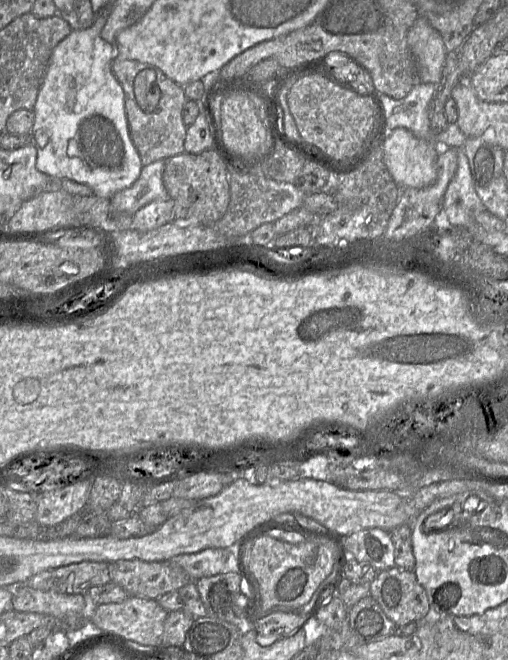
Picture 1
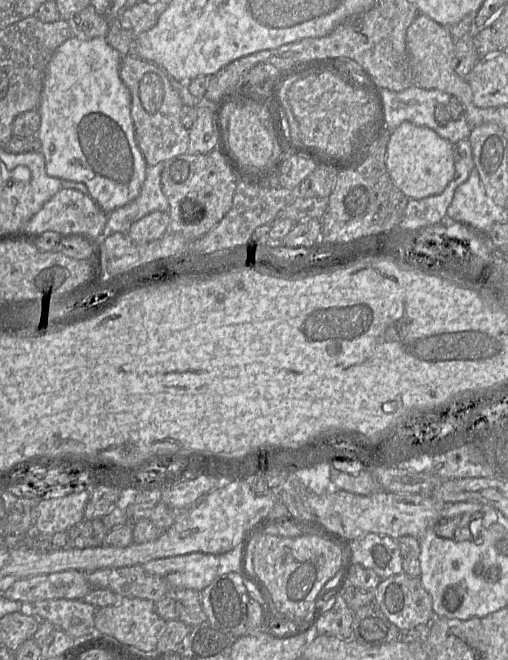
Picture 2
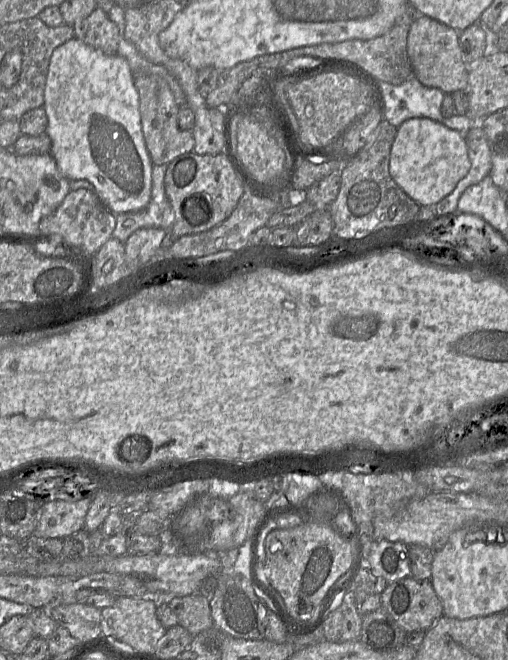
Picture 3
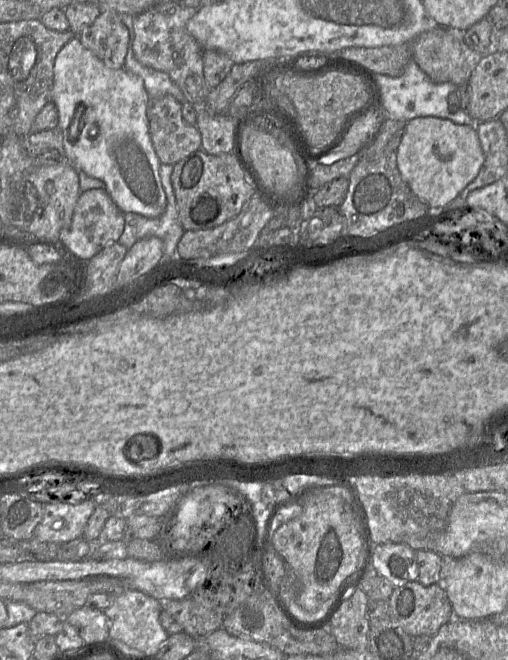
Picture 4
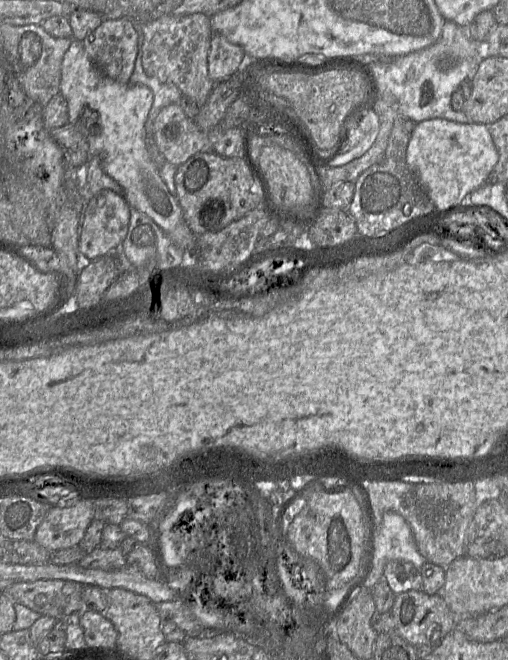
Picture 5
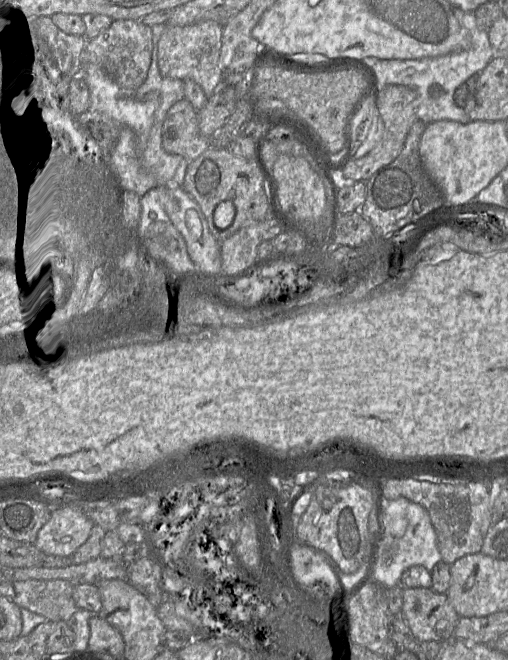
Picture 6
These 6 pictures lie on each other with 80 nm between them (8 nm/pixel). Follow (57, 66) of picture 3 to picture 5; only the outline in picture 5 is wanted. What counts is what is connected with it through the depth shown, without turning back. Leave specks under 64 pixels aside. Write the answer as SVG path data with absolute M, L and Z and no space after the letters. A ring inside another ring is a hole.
M73 39L62 60L59 93L67 102L69 122L77 122L85 108L96 114L96 123L89 129L87 137L90 156L100 158L104 172L121 186L123 196L131 209L150 217L182 251L193 251L197 235L185 222L177 198L169 192L161 178L160 168L153 162L147 149L145 123L153 104L151 89L142 84L121 84L106 77L95 67L82 41Z

